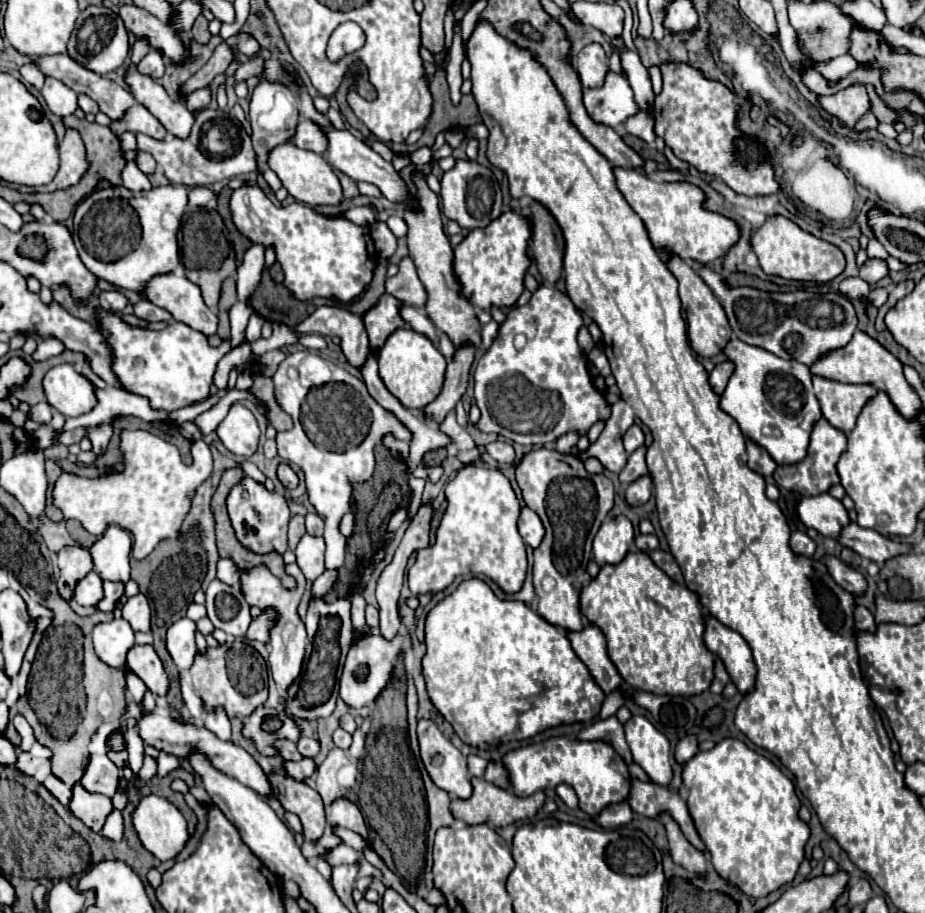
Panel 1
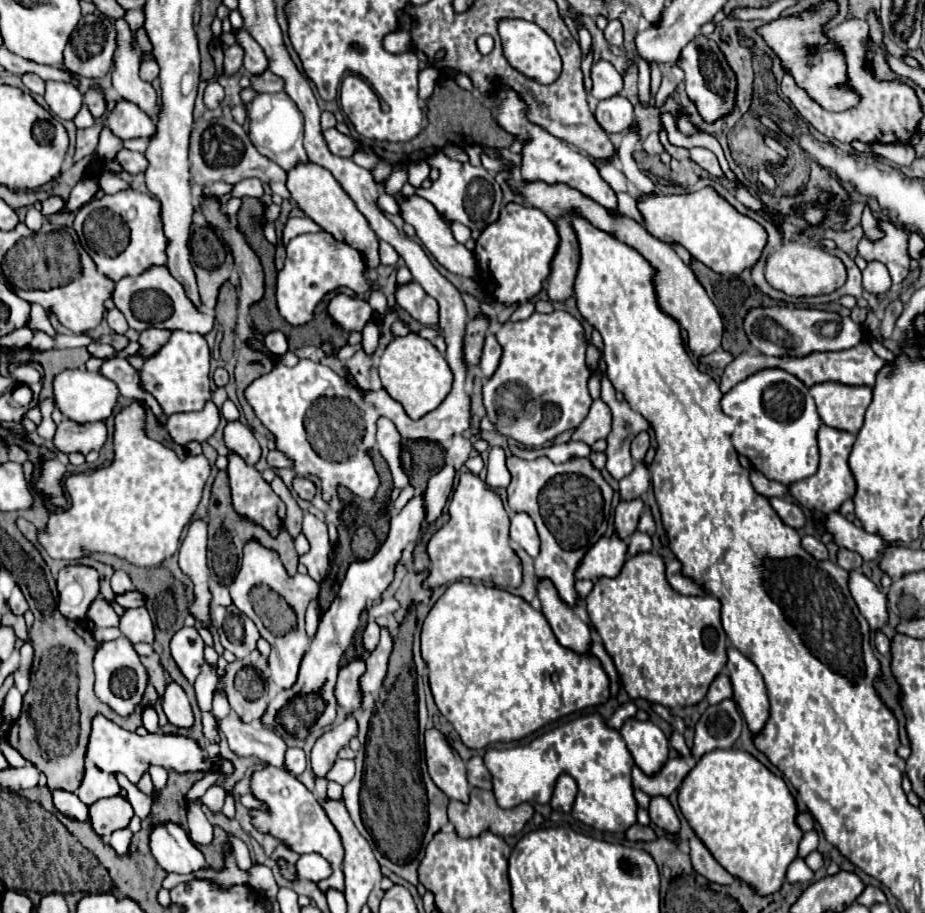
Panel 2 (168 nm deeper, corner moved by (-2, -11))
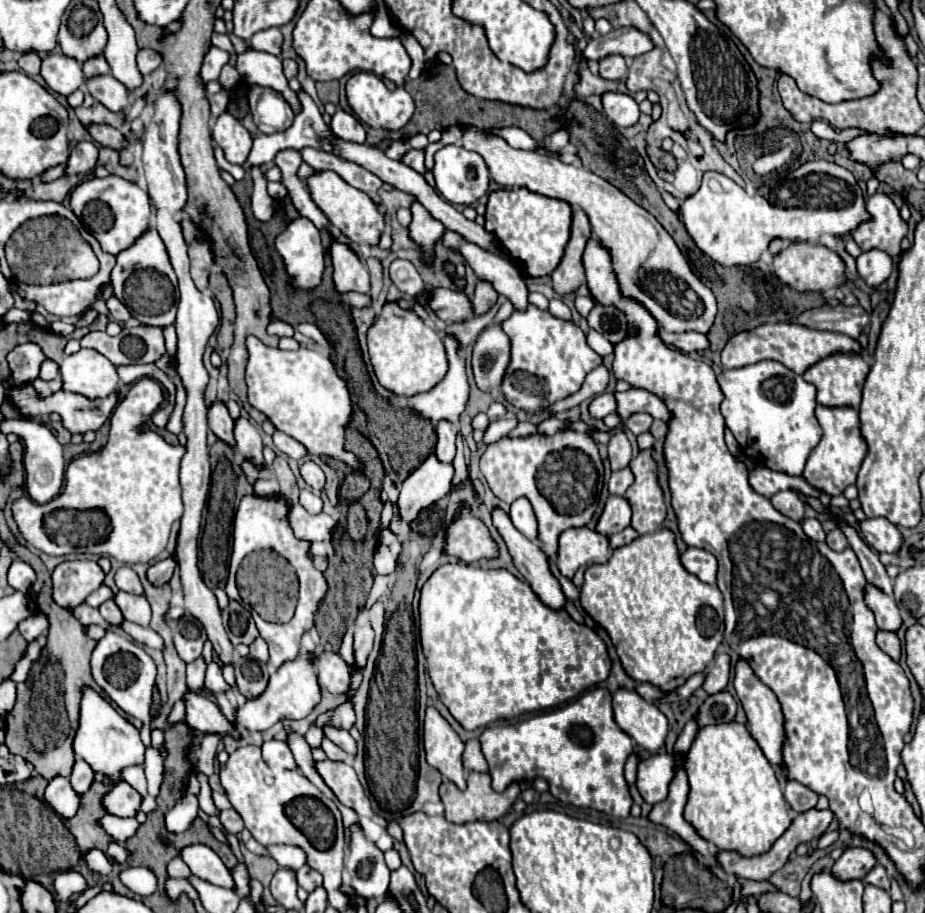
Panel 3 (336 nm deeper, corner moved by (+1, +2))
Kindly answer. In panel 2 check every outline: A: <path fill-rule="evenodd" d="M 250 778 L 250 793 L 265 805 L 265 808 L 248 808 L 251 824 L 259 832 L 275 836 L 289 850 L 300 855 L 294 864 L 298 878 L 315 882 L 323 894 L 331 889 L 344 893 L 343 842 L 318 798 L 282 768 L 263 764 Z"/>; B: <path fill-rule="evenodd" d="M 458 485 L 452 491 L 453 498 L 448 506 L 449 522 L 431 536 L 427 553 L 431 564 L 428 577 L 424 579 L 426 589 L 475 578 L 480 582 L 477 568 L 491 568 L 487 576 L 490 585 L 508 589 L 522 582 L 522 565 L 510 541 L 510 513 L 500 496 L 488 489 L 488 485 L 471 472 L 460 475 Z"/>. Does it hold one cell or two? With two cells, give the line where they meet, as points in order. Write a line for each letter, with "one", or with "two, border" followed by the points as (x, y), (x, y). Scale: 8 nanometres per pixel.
A: two, border (299, 854), (306, 852), (318, 853), (329, 865), (330, 874), (315, 882)
B: one

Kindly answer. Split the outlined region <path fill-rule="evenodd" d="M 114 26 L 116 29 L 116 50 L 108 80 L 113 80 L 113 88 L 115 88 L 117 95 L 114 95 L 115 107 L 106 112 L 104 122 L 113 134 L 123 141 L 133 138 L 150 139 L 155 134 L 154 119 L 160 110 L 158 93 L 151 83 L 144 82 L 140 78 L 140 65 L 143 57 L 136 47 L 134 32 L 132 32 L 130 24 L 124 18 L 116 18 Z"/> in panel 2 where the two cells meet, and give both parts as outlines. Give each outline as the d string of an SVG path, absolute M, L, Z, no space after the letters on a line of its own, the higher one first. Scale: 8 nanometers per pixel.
M124 18L114 19L116 29L116 50L112 61L112 71L108 80L113 80L115 98L128 100L139 106L147 116L155 119L159 114L158 93L149 82L140 78L140 65L143 59L130 24Z
M115 98L115 107L106 112L104 122L111 132L124 140L150 139L155 134L154 119L128 100Z

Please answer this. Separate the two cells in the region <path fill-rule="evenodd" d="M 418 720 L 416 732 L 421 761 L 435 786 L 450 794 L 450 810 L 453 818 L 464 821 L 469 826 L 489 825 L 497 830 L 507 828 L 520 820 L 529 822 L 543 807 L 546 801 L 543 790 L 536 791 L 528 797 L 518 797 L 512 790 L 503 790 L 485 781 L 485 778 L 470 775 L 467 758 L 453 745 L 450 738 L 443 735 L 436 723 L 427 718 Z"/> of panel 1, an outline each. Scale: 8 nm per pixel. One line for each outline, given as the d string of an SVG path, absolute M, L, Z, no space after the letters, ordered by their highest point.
M422 718L417 723L417 739L419 739L419 751L421 751L421 761L427 769L431 781L439 789L443 789L451 797L462 800L470 799L472 795L472 785L470 782L470 772L468 771L468 761L461 751L453 745L450 738L443 735L433 720Z
M472 776L470 778L472 785L472 795L470 799L459 799L451 797L450 810L453 818L456 820L464 821L467 825L489 825L489 827L497 830L515 824L520 820L529 822L535 814L543 807L546 801L545 793L543 790L536 791L533 795L528 797L518 797L514 795L512 790L503 790L485 778Z

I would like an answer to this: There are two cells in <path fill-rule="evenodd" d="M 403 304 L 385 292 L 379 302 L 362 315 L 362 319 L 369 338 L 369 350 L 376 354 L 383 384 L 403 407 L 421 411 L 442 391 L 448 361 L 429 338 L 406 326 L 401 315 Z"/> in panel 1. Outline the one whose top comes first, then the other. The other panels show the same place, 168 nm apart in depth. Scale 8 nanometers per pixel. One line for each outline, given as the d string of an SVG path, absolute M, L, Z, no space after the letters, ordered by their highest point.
M385 292L379 298L379 302L362 315L365 332L369 338L369 350L372 354L378 354L393 331L406 326L401 315L403 304L399 299Z
M408 326L393 331L376 354L379 377L383 384L406 409L421 411L437 398L442 391L448 361L429 338L413 331Z

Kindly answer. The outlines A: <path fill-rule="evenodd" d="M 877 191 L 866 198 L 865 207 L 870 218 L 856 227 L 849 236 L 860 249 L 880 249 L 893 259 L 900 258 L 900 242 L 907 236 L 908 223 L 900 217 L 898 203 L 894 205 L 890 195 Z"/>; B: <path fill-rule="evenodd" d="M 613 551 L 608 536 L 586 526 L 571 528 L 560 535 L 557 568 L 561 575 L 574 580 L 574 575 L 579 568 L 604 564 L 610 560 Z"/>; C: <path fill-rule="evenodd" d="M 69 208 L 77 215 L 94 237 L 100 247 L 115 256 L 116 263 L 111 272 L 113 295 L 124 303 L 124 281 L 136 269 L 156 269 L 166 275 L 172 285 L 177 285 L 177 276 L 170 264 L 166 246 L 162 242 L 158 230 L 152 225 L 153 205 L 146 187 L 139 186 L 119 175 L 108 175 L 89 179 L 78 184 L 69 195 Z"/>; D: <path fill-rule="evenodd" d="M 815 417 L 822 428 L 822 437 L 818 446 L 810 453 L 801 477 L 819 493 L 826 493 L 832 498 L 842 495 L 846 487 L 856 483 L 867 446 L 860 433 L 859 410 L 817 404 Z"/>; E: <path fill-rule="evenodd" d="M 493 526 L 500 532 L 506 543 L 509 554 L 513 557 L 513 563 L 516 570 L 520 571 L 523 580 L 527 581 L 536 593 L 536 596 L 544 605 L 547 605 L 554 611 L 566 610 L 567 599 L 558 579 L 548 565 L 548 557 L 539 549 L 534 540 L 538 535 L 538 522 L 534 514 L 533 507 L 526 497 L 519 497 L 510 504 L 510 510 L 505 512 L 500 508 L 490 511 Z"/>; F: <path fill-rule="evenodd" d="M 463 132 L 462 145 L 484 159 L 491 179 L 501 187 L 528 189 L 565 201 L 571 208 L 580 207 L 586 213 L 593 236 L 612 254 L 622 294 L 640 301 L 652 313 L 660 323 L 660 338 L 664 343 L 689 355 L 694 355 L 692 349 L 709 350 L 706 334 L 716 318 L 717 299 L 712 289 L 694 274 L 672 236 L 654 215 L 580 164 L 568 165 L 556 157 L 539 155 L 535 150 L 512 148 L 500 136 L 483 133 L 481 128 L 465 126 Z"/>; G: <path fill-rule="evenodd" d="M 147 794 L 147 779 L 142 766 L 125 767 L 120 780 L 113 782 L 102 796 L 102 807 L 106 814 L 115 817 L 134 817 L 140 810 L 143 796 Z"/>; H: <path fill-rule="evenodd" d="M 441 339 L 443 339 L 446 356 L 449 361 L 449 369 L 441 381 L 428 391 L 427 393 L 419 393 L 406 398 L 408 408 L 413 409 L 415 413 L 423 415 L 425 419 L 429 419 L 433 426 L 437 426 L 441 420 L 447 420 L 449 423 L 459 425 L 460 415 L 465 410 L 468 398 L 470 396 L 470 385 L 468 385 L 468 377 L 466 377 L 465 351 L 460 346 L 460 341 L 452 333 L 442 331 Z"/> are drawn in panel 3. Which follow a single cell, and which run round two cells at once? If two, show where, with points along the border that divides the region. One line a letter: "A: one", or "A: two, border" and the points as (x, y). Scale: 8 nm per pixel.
A: one
B: one
C: two, border (152, 225), (130, 246), (125, 247), (115, 256)
D: one
E: two, border (508, 512), (507, 515), (511, 522), (533, 542)
F: two, border (661, 328), (672, 332), (693, 330), (705, 334)
G: two, border (120, 780), (125, 780), (142, 796)
H: one

